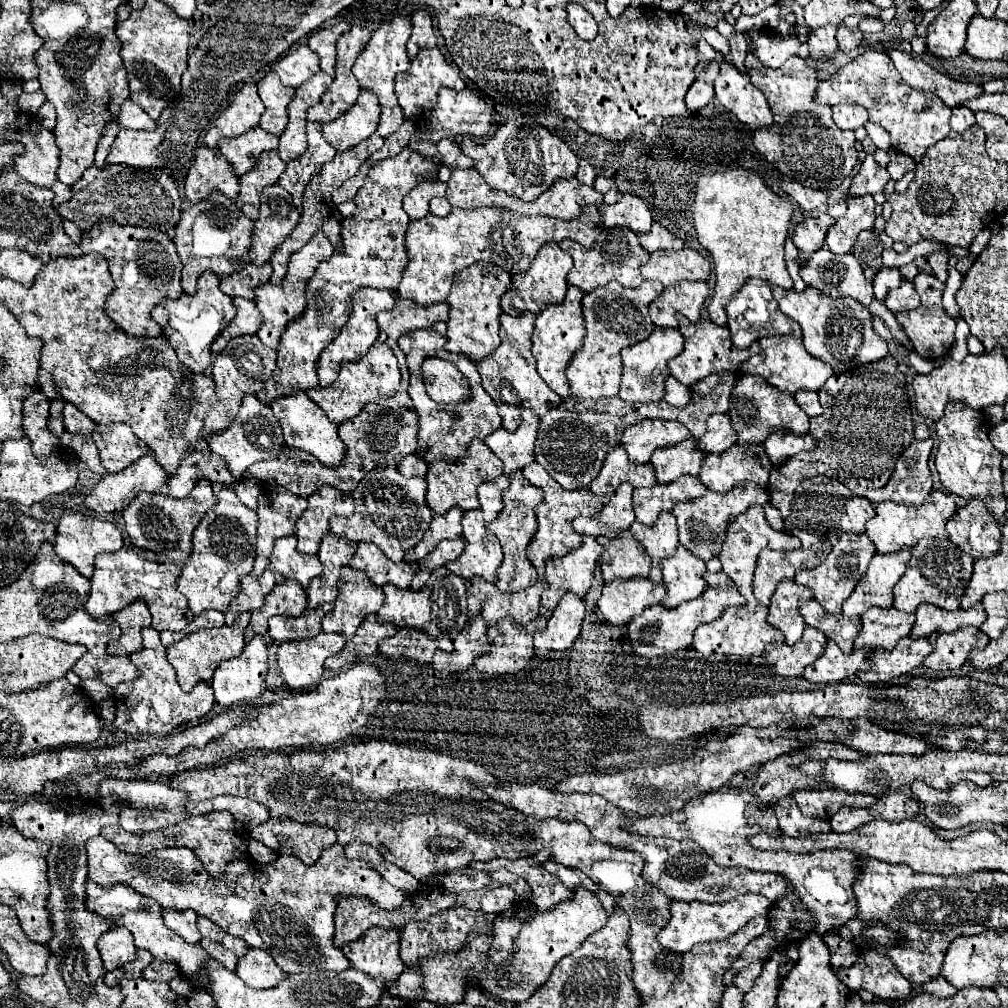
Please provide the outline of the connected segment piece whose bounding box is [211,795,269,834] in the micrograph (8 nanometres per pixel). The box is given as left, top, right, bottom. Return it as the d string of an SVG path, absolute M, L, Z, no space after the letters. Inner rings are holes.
M219 795L211 799L213 811L229 811L235 817L239 833L244 834L269 819L269 809L257 801L233 795Z

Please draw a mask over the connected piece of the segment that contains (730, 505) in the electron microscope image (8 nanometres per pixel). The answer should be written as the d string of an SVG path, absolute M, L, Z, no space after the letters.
M751 481L735 485L729 493L707 491L703 497L697 497L693 501L679 501L673 507L673 515L677 517L677 527L679 527L679 543L687 545L687 549L697 553L697 557L701 557L703 561L709 561L713 555L719 553L721 541L725 539L725 531L735 521L735 517L745 513L751 505L765 505L767 501L769 497L765 489Z

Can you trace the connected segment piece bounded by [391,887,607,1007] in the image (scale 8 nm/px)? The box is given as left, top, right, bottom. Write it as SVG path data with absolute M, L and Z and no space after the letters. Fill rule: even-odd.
M575 887L573 889L573 897L559 903L553 911L549 913L539 913L533 915L523 927L521 933L515 939L515 959L509 965L493 965L485 953L489 949L489 941L491 941L491 929L485 929L479 937L471 937L465 945L465 949L461 949L461 953L457 955L433 955L433 957L425 957L425 961L421 961L421 969L417 971L405 971L399 977L397 985L391 985L391 993L403 997L405 1001L413 1003L419 999L427 999L433 1001L437 1005L451 1005L451 1003L461 1003L463 995L465 995L465 977L471 979L473 983L483 983L483 989L489 991L493 997L499 997L503 1001L525 1001L527 997L531 997L531 993L541 987L551 969L569 953L573 953L591 933L599 931L603 925L607 923L607 913L601 905L601 901L597 901L597 897L593 897L593 893L589 889L583 887Z

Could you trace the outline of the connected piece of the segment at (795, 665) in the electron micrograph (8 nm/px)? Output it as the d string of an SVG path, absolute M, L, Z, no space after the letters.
M807 625L805 635L795 645L768 644L765 649L767 661L775 667L775 671L783 677L799 677L807 665L811 665L825 649L825 635Z

